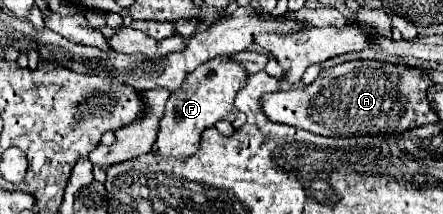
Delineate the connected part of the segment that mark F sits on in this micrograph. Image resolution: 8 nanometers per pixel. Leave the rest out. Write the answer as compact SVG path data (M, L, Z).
M226 56L212 58L204 66L198 66L192 74L188 74L184 84L176 92L172 92L166 102L164 122L160 122L160 134L156 138L156 146L152 146L152 154L178 160L186 160L196 154L202 130L212 128L218 120L230 114L234 96L244 86L244 78L246 70L240 64L230 62Z

